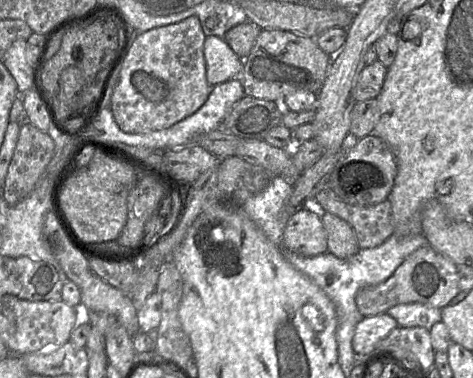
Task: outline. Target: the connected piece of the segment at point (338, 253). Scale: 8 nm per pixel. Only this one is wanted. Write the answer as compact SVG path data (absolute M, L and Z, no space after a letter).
M321 212L321 220L327 233L328 252L340 259L349 259L360 250L350 224L329 212Z

